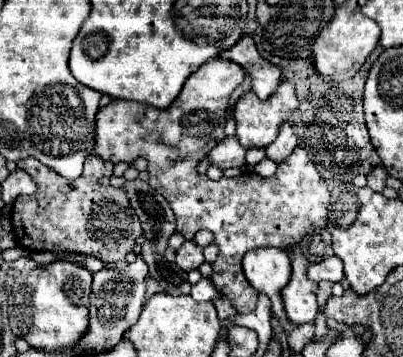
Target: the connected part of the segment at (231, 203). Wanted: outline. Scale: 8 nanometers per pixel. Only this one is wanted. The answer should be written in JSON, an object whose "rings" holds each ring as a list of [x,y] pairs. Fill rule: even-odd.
{"rings":[[[212,58],[187,78],[181,94],[169,108],[161,110],[141,102],[111,100],[105,108],[99,108],[95,128],[95,154],[99,158],[111,160],[113,164],[131,164],[135,158],[143,156],[149,162],[149,182],[169,200],[177,218],[177,232],[185,238],[193,238],[199,230],[213,232],[219,258],[213,264],[215,274],[211,280],[217,292],[229,298],[239,314],[247,314],[257,306],[257,290],[249,286],[241,270],[243,254],[259,246],[289,248],[299,244],[311,230],[327,224],[329,206],[327,184],[307,152],[299,146],[277,166],[277,172],[271,178],[249,172],[249,176],[223,176],[215,181],[197,172],[197,166],[211,148],[225,138],[225,106],[229,94],[243,78],[245,72],[235,62]]]}

